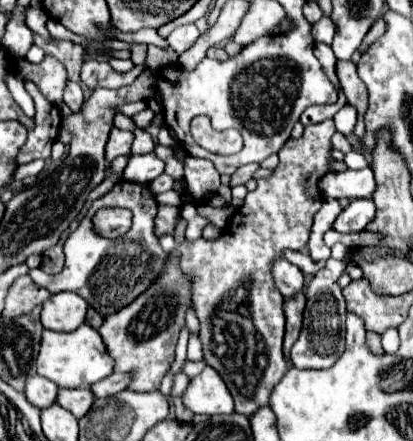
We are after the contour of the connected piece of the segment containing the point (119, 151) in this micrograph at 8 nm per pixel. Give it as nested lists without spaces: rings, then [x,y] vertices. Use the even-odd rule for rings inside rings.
[[[112,129],[110,139],[108,139],[108,145],[106,145],[106,161],[110,163],[118,155],[130,155],[132,141],[134,141],[134,133]]]

